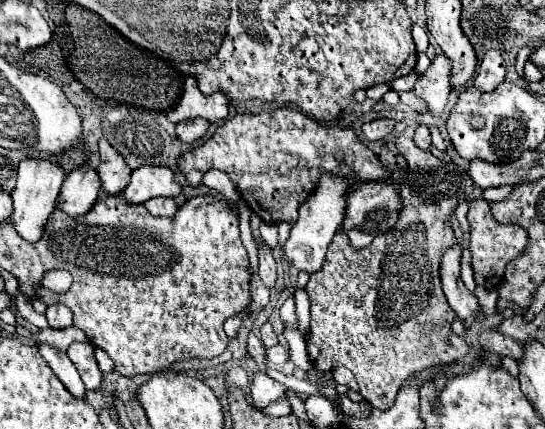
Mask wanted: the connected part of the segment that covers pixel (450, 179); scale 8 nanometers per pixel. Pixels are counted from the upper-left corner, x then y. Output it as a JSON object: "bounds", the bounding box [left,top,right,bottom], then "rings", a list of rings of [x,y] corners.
{"bounds":[306,137,474,411],"rings":[[[408,137],[396,139],[398,153],[406,157],[408,169],[394,169],[394,177],[400,183],[400,195],[406,197],[406,205],[398,223],[386,233],[374,237],[370,247],[354,251],[346,239],[346,231],[338,231],[328,247],[322,271],[310,275],[306,291],[310,295],[310,333],[306,337],[306,351],[314,367],[322,373],[332,373],[336,367],[346,367],[354,373],[360,395],[372,403],[374,409],[386,411],[392,407],[402,383],[418,369],[438,363],[458,363],[470,351],[470,345],[452,333],[450,323],[456,317],[450,309],[442,283],[440,283],[440,259],[446,247],[454,247],[456,237],[450,227],[452,209],[472,197],[474,183],[470,175],[452,161],[440,161],[430,151],[422,151]]]}

